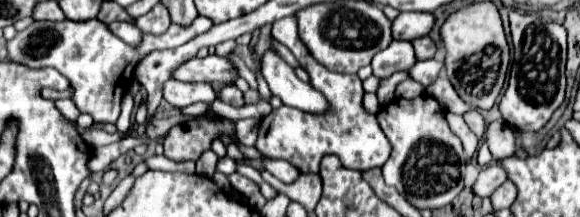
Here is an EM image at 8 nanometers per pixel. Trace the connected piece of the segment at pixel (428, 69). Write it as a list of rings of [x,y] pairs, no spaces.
[[[431,58],[431,60],[425,60],[425,62],[417,62],[409,70],[409,74],[411,74],[413,80],[417,80],[419,84],[423,84],[427,88],[429,84],[433,84],[437,80],[437,76],[441,74],[441,68],[443,68],[443,62]]]

